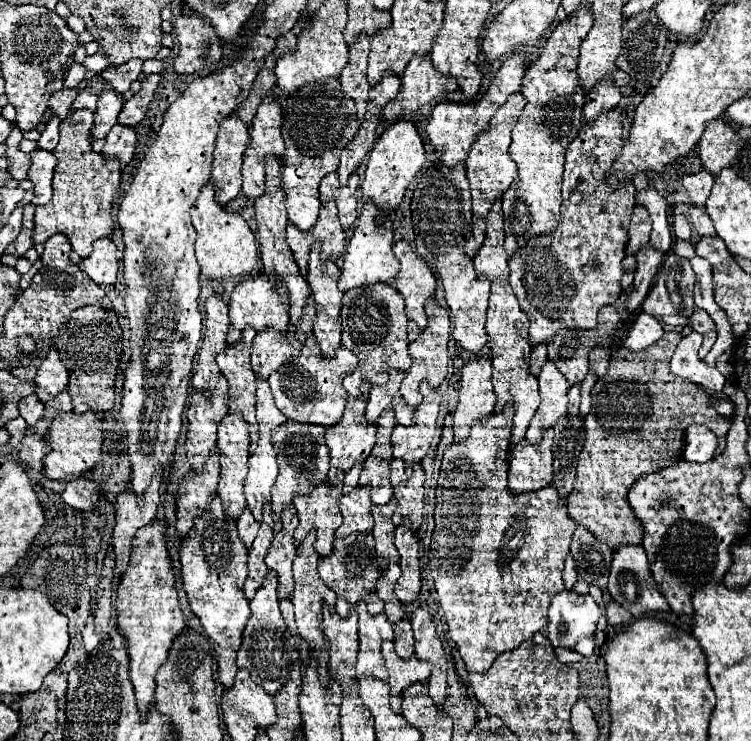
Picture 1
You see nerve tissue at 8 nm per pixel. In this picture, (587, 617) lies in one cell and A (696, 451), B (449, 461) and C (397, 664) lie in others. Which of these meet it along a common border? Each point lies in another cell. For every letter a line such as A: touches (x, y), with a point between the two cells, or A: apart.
A: apart
B: touches (548, 608)
C: apart

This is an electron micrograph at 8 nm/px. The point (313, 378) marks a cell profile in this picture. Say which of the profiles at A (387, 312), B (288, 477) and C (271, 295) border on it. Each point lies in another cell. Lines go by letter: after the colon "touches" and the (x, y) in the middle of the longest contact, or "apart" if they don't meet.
A: touches (355, 368)
B: touches (307, 422)
C: apart

